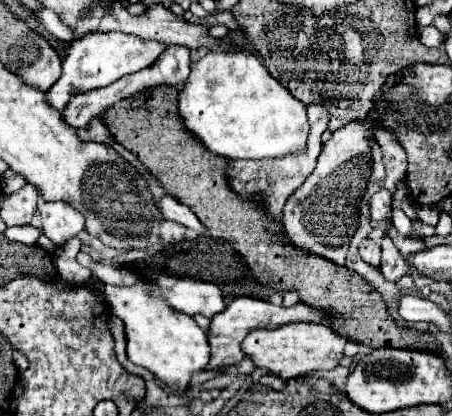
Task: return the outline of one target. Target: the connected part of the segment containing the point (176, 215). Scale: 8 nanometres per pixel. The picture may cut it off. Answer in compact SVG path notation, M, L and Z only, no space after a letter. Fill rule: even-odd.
M164 194L164 196L156 202L156 206L158 206L158 210L162 212L162 216L164 216L166 220L180 222L180 224L184 224L186 228L196 230L198 236L204 236L204 234L206 234L204 226L202 226L200 220L196 218L196 214L194 214L188 206L184 206L182 202L178 202L176 198L170 198L170 194Z

